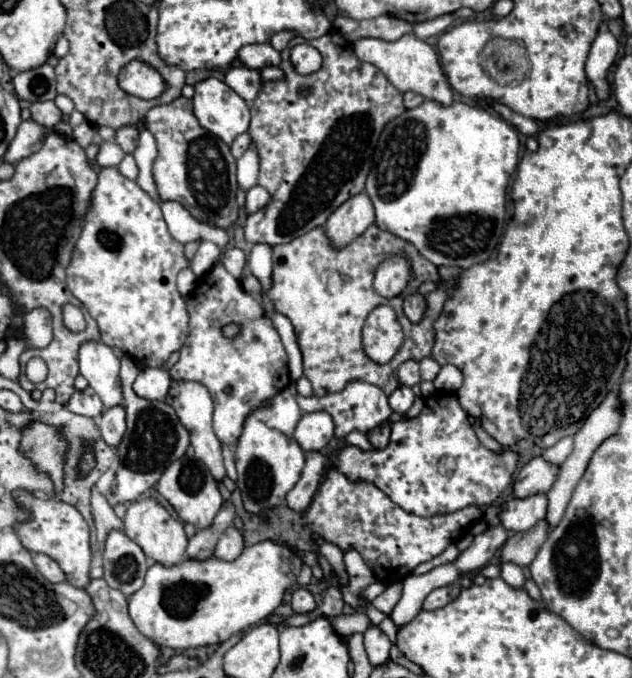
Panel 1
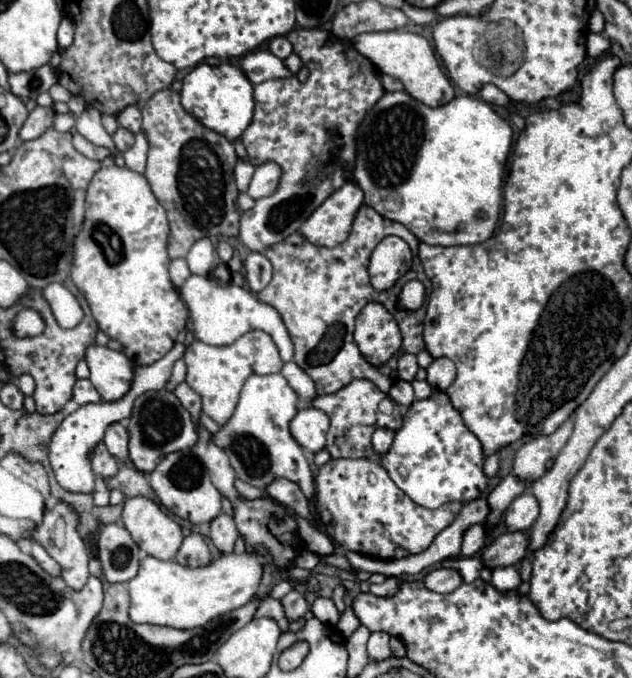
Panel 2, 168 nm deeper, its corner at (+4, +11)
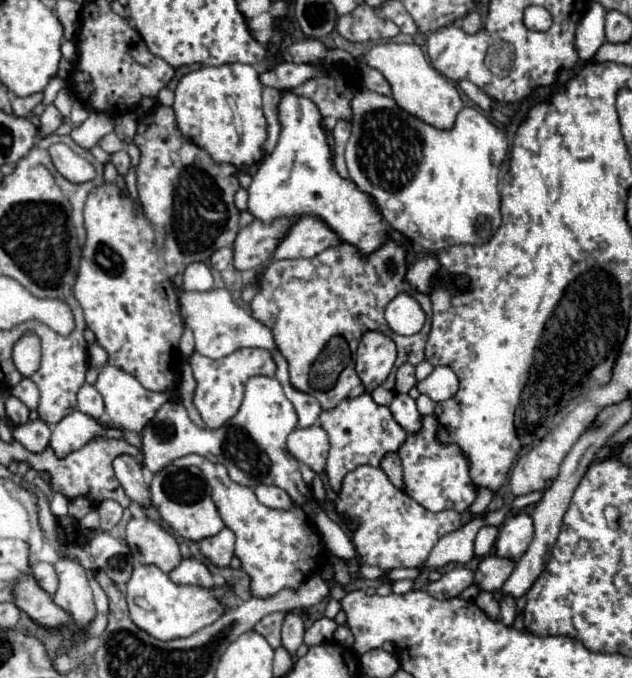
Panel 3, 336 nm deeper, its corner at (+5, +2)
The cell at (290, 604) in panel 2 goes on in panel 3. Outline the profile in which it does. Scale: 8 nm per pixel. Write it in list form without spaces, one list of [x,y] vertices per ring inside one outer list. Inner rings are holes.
[[[288,613],[282,625],[282,647],[294,655],[298,651],[298,647],[302,645],[302,637],[304,637],[304,623],[302,617],[298,613]]]

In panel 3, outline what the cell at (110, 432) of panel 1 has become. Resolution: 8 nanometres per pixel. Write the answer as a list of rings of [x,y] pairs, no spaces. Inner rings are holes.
[[[122,455],[122,457],[114,459],[114,471],[116,471],[116,477],[118,477],[120,485],[124,487],[126,495],[130,497],[130,501],[148,509],[152,505],[152,501],[150,501],[150,491],[142,479],[142,465],[134,457]]]

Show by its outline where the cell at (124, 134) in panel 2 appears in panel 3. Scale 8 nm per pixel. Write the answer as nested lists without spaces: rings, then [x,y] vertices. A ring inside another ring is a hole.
[[[126,151],[114,153],[114,155],[112,155],[112,163],[114,163],[114,167],[116,167],[116,171],[118,171],[120,175],[126,175],[128,169],[130,169],[130,157],[128,157]]]

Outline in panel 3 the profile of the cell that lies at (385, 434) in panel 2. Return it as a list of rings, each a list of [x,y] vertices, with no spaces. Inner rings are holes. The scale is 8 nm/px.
[[[388,453],[388,455],[382,459],[382,469],[384,469],[384,473],[390,477],[390,481],[392,481],[398,489],[404,489],[402,463],[400,463],[398,453]]]

